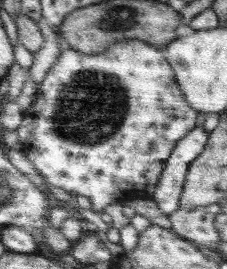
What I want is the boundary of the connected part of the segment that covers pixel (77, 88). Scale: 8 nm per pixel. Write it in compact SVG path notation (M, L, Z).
M123 39L123 41L113 43L107 46L107 49L92 55L83 54L81 51L75 51L75 49L61 51L55 64L47 71L43 82L39 84L35 103L31 105L16 130L26 158L37 168L38 174L42 175L44 180L47 180L53 188L60 188L68 193L77 192L78 195L88 197L92 202L90 209L101 213L106 206L109 206L109 203L123 205L127 200L153 197L166 161L173 153L177 142L196 128L197 115L198 112L187 104L187 100L185 100L182 89L177 82L175 72L173 72L169 61L164 57L163 49L158 49L139 39Z

